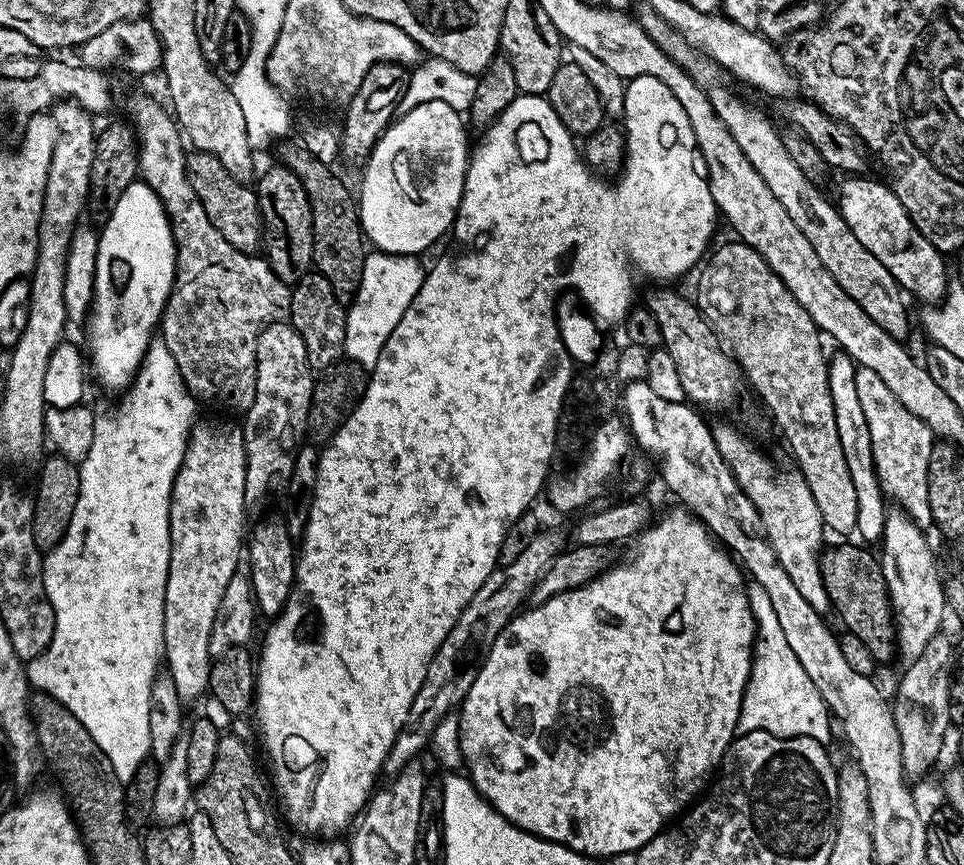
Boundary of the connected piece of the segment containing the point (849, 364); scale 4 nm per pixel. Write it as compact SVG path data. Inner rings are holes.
M842 350L828 360L827 381L830 385L831 401L834 405L834 422L837 423L838 442L841 443L842 454L845 455L846 466L849 467L850 478L853 479L854 490L857 491L858 522L855 533L861 541L871 544L883 537L887 503L884 492L878 482L876 463L873 458L869 423L863 413L858 397L857 364ZM864 539L864 540L863 540Z

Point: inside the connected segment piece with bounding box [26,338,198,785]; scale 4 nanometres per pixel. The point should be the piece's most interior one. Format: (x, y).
(105, 579)

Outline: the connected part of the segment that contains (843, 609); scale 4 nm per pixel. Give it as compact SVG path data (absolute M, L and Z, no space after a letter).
M836 544L833 548L828 546L821 551L822 582L826 586L831 611L840 615L843 627L862 638L866 650L870 650L876 661L884 662L897 655L896 618L892 615L886 578L882 574L877 553L867 552L867 547L856 544Z

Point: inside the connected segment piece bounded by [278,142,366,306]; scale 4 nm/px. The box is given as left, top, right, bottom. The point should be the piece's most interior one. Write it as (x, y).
(339, 242)

